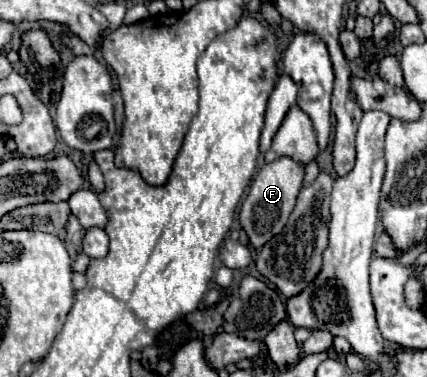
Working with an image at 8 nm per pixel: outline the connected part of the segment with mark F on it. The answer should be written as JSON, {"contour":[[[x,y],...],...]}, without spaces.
{"contour":[[[282,156],[282,158],[276,158],[274,162],[264,164],[260,168],[260,172],[256,174],[256,178],[250,186],[250,192],[244,198],[242,208],[240,208],[240,224],[246,230],[250,244],[256,250],[262,248],[272,236],[276,236],[284,228],[284,224],[296,204],[296,196],[302,188],[304,174],[306,174],[306,166],[290,156]]]}

